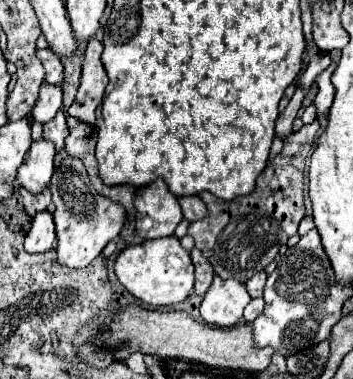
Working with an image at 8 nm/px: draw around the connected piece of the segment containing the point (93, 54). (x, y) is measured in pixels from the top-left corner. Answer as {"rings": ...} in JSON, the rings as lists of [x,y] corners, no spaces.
{"rings":[[[91,38],[87,40],[85,56],[83,56],[83,72],[81,72],[81,84],[77,90],[75,102],[69,106],[67,114],[77,118],[79,122],[85,122],[89,126],[95,124],[95,108],[101,104],[105,86],[107,86],[107,72],[101,64],[101,42]]]}

